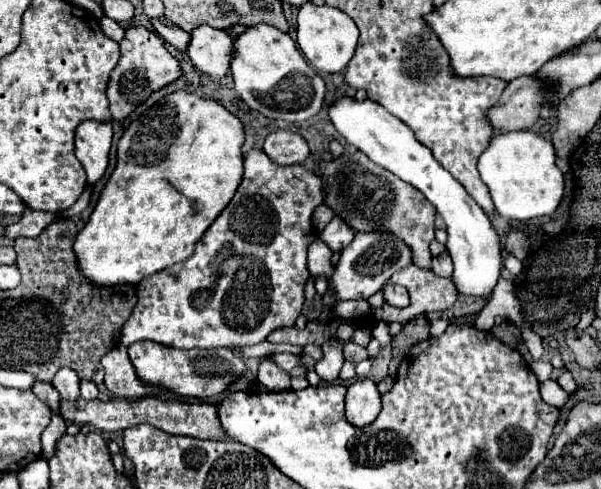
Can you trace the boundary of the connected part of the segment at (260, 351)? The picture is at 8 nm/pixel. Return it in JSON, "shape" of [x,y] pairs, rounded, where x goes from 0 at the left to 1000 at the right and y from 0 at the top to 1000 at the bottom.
{"shape":[[[438,697],[418,710],[403,710],[396,718],[408,732],[429,730],[438,732],[448,726],[456,726],[468,720],[478,720],[486,724],[498,724],[504,720],[504,710],[488,708],[483,703],[453,703],[446,697]]]}

